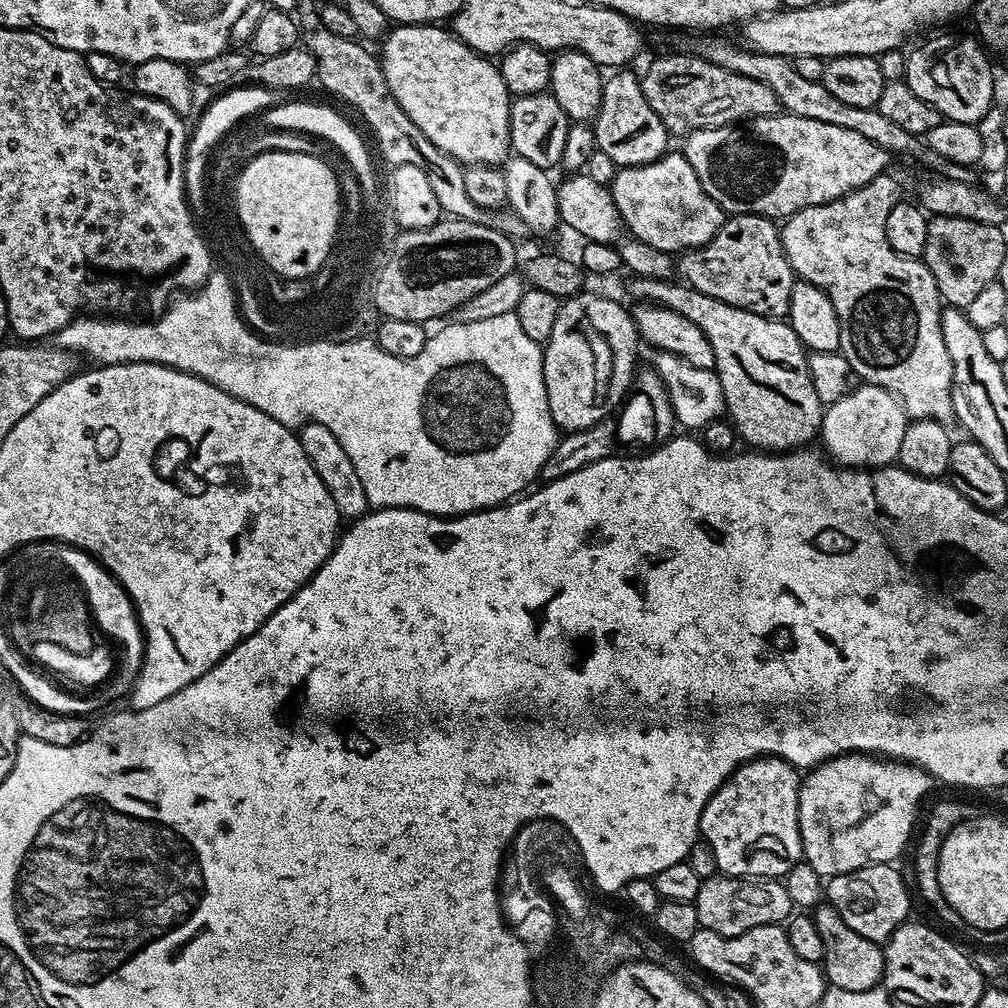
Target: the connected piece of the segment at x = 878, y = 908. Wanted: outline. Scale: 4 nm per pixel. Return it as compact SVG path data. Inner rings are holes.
M891 863L870 864L850 873L827 877L826 900L834 910L838 910L838 914L842 914L842 922L846 922L850 930L878 945L888 941L894 930L909 919L908 888L899 870Z

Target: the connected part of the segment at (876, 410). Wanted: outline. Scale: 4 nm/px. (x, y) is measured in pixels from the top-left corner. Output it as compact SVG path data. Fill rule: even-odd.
M863 383L853 387L848 395L844 395L834 404L827 405L822 418L820 441L822 440L829 459L841 467L857 470L875 470L879 467L889 467L897 461L899 447L902 446L903 435L910 418L905 414L896 396L885 388Z

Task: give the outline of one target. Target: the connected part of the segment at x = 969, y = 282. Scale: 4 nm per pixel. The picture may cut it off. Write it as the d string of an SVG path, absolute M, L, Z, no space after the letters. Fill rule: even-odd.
M934 216L929 219L922 259L930 274L934 274L940 299L945 305L966 310L981 290L998 279L1000 267L1006 258L1002 233L1000 228L970 222L966 218Z

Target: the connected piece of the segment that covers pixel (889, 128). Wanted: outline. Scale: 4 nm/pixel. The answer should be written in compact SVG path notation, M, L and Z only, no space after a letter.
M704 34L701 40L692 44L691 51L704 60L714 62L714 66L722 66L734 74L742 74L746 78L754 78L754 82L762 82L762 86L770 86L778 98L781 109L785 113L802 118L814 118L818 122L830 122L830 126L842 126L846 130L855 130L862 134L862 138L870 138L874 146L882 146L893 157L913 156L920 164L933 168L933 173L942 174L945 180L957 180L958 182L973 183L974 174L972 168L962 166L958 162L950 162L942 158L942 154L934 154L930 146L921 137L901 130L890 118L885 118L877 108L863 108L862 106L846 106L839 98L834 98L830 90L822 82L810 82L798 74L795 63L787 56L778 54L762 54L747 46L739 46L732 40L727 40L724 34Z

